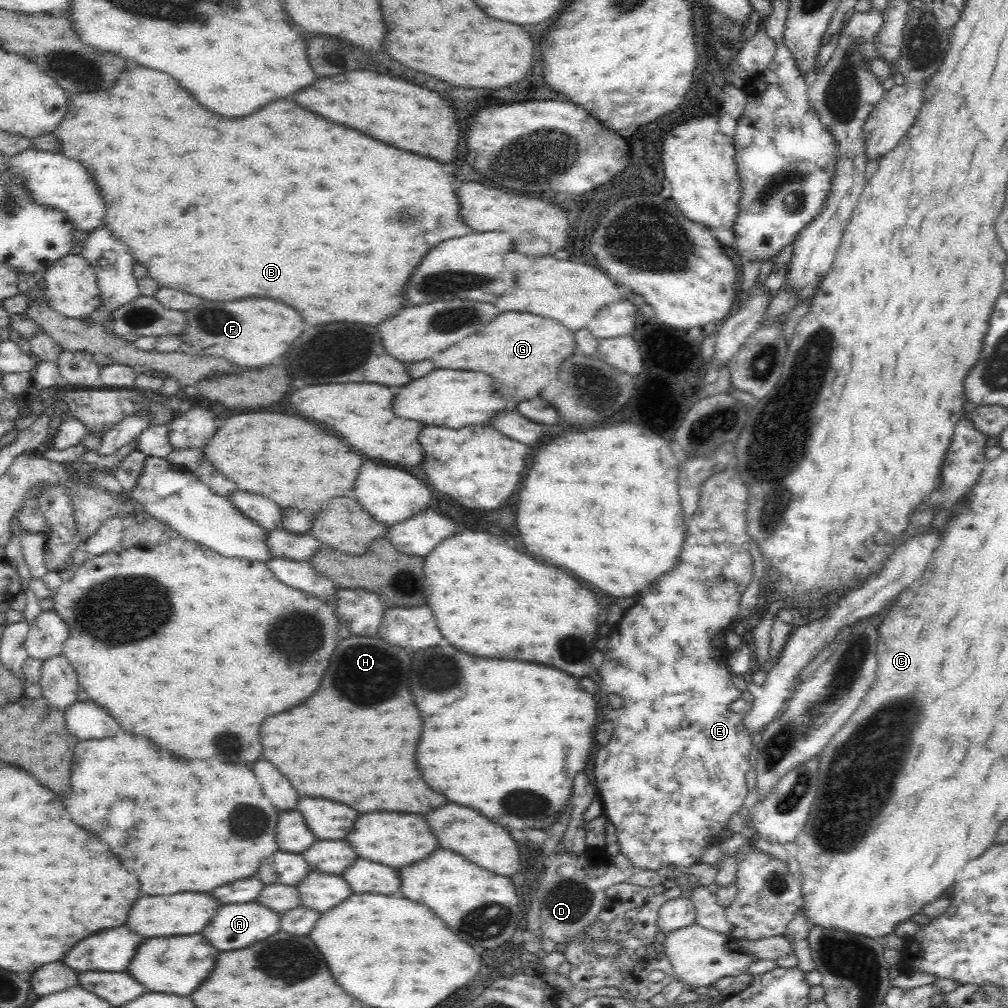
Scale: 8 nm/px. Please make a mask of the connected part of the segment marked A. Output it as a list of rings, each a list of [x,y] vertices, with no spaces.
[[[256,901],[244,902],[242,904],[228,904],[220,906],[218,914],[210,920],[210,924],[202,930],[202,936],[220,952],[228,950],[240,950],[254,942],[269,938],[272,934],[280,931],[279,913],[272,909],[258,904]]]

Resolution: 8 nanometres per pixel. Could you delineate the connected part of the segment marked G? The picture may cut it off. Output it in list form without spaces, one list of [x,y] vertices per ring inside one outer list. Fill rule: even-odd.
[[[506,312],[494,318],[484,330],[462,338],[448,350],[430,358],[436,368],[474,370],[494,378],[496,390],[502,398],[522,402],[536,396],[558,372],[560,362],[574,352],[572,334],[558,322],[534,314]]]

